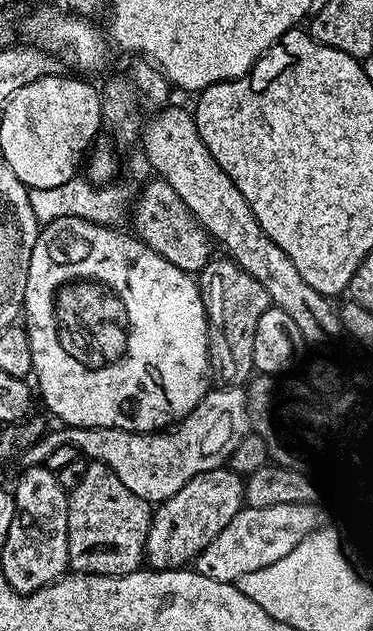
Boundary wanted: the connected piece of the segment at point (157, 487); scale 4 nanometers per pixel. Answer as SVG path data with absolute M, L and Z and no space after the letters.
M216 386L202 397L198 406L194 406L194 410L190 410L183 420L167 430L127 432L106 426L78 426L77 428L64 426L59 429L61 432L49 431L43 435L36 444L30 445L18 460L24 468L33 468L35 464L44 464L48 461L50 454L54 454L54 450L58 450L58 446L74 446L76 453L83 459L97 464L105 464L116 475L118 482L122 482L122 486L126 486L126 490L130 490L130 494L155 506L164 500L169 500L174 494L178 494L178 490L182 490L182 486L186 486L186 482L190 482L196 476L221 467L235 450L237 441L243 439L249 428L245 389L240 386Z

